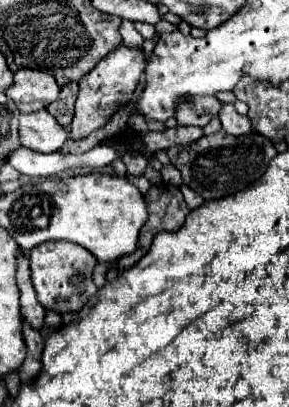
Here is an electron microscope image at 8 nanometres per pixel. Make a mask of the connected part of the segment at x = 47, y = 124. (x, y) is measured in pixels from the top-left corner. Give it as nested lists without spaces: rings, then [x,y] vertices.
[[[47,110],[23,114],[19,118],[19,142],[25,148],[49,154],[57,152],[67,138],[69,132],[63,126],[59,126]]]

